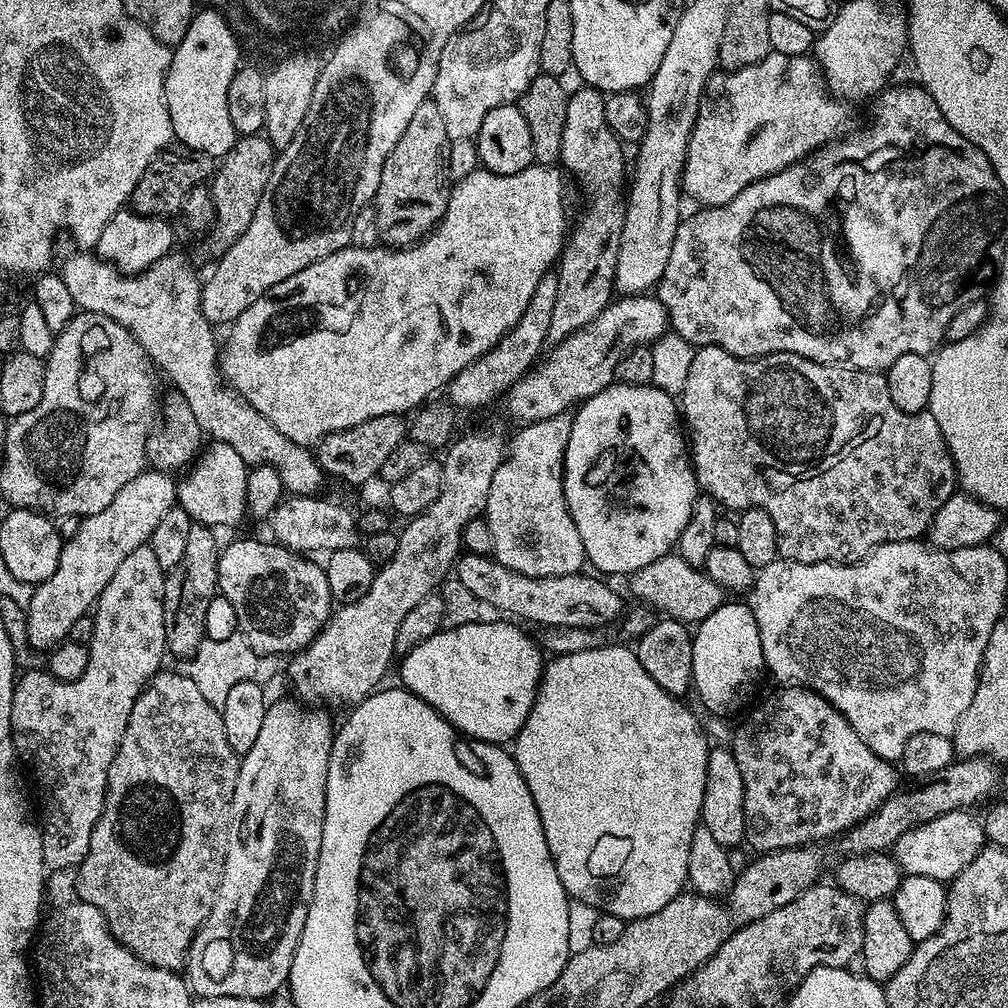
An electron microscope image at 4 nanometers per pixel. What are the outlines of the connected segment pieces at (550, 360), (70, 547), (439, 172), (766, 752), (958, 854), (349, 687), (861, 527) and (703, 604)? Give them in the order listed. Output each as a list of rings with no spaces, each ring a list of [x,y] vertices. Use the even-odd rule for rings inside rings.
[[[655,295],[620,296],[615,302],[609,304],[606,310],[602,310],[597,320],[567,336],[561,344],[555,345],[551,349],[552,353],[549,351],[542,362],[537,363],[516,384],[512,385],[506,393],[508,401],[505,402],[504,408],[520,426],[542,422],[546,418],[554,418],[558,414],[575,409],[581,402],[589,400],[591,396],[598,394],[616,380],[616,367],[621,356],[624,356],[631,348],[653,345],[660,336],[669,331],[669,328],[668,311]]]
[[[145,470],[141,472],[134,482],[126,482],[118,494],[114,494],[114,502],[106,506],[106,510],[98,510],[98,514],[86,516],[81,519],[78,532],[68,540],[63,541],[58,558],[58,570],[46,578],[46,582],[35,585],[33,597],[27,604],[28,644],[33,650],[55,648],[67,637],[70,626],[78,618],[89,615],[90,609],[95,605],[96,599],[102,594],[106,582],[114,578],[114,570],[126,559],[126,554],[145,547],[151,541],[154,526],[162,519],[162,514],[170,510],[178,500],[177,481],[166,472]]]
[[[424,100],[422,106],[418,106],[418,111],[410,117],[410,126],[402,130],[398,146],[390,150],[382,166],[374,207],[380,239],[385,245],[407,248],[409,244],[417,244],[446,214],[448,200],[452,196],[447,157],[449,145],[442,110],[438,110],[435,100]]]
[[[810,688],[781,689],[737,726],[730,741],[744,787],[744,840],[756,854],[816,846],[819,840],[839,838],[867,816],[873,816],[898,788],[892,769],[895,767],[858,738],[848,719],[830,701]]]
[[[968,810],[942,814],[925,824],[906,830],[894,845],[894,859],[901,873],[925,876],[941,882],[950,882],[986,847],[981,821],[972,817]]]
[[[472,432],[461,440],[460,437],[453,439],[448,445],[443,453],[444,478],[440,482],[438,498],[425,512],[420,512],[405,523],[408,525],[405,526],[404,532],[399,533],[400,541],[398,550],[394,552],[394,558],[390,558],[390,562],[383,564],[377,571],[370,590],[366,590],[362,598],[337,607],[311,644],[291,657],[292,665],[288,668],[288,676],[296,687],[295,695],[301,701],[329,700],[332,704],[355,706],[377,691],[379,684],[376,683],[387,674],[392,660],[394,664],[398,626],[402,626],[406,614],[410,614],[410,610],[414,610],[414,606],[418,606],[418,602],[422,602],[426,594],[437,591],[441,587],[439,584],[450,576],[462,552],[464,528],[487,509],[490,482],[494,480],[494,470],[504,460],[505,455],[506,440],[496,432]]]
[[[713,344],[697,347],[693,354],[690,372],[685,386],[678,396],[686,436],[690,441],[690,463],[696,474],[696,483],[713,500],[728,508],[743,510],[761,508],[774,518],[774,530],[778,530],[779,559],[803,564],[856,564],[878,546],[903,540],[920,540],[928,531],[934,514],[957,491],[956,463],[948,453],[942,430],[932,413],[903,412],[894,406],[890,398],[888,377],[883,371],[863,372],[861,368],[846,368],[838,364],[819,364],[810,358],[802,358],[789,352],[771,352],[745,360]]]
[[[671,552],[655,559],[649,565],[639,568],[629,577],[630,590],[641,603],[663,612],[671,619],[687,624],[697,624],[705,620],[724,602],[724,591],[706,572],[694,569],[679,553]]]

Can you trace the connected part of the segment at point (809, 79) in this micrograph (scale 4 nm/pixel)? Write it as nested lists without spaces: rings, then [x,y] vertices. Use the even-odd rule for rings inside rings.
[[[773,51],[754,66],[717,71],[708,80],[706,99],[700,105],[688,143],[688,157],[684,159],[682,177],[683,191],[687,195],[689,192],[700,206],[713,208],[730,202],[746,186],[781,172],[792,164],[799,164],[824,145],[833,143],[845,131],[844,123],[848,120],[848,112],[843,106],[826,87],[811,55],[787,56]]]

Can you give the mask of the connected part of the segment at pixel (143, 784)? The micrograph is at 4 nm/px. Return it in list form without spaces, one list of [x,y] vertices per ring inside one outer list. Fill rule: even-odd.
[[[180,670],[157,672],[152,677],[152,681],[145,686],[138,702],[134,702],[134,710],[130,714],[126,734],[122,734],[122,742],[114,754],[114,762],[110,762],[106,798],[102,814],[94,826],[94,834],[90,838],[90,850],[76,868],[77,897],[83,903],[98,906],[98,910],[106,918],[108,929],[112,931],[112,937],[122,946],[126,946],[126,950],[133,952],[139,960],[150,966],[179,973],[188,963],[192,940],[200,933],[206,918],[210,918],[210,910],[214,910],[216,895],[224,877],[224,859],[228,857],[228,828],[232,824],[232,799],[234,786],[238,782],[240,762],[241,757],[234,750],[230,750],[230,742],[226,742],[226,730],[222,726],[220,708],[206,701],[205,696],[195,686],[195,682],[190,677],[184,676]]]

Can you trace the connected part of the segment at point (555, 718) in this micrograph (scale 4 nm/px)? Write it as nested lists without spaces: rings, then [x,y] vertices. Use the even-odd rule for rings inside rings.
[[[616,644],[609,648],[597,646],[594,650],[582,650],[582,654],[552,656],[545,663],[540,687],[536,689],[536,701],[514,741],[516,765],[522,778],[526,778],[526,786],[530,786],[534,806],[538,806],[538,816],[542,818],[542,830],[546,834],[546,846],[550,846],[552,861],[562,886],[573,901],[581,900],[596,908],[597,913],[613,912],[618,918],[631,922],[662,910],[662,906],[685,891],[688,884],[690,838],[701,823],[700,807],[702,794],[706,790],[706,762],[710,741],[704,737],[695,714],[684,703],[683,699],[662,690],[662,686],[658,686],[658,682],[654,682],[654,678],[642,670],[642,662],[638,662],[631,647],[619,648]]]

